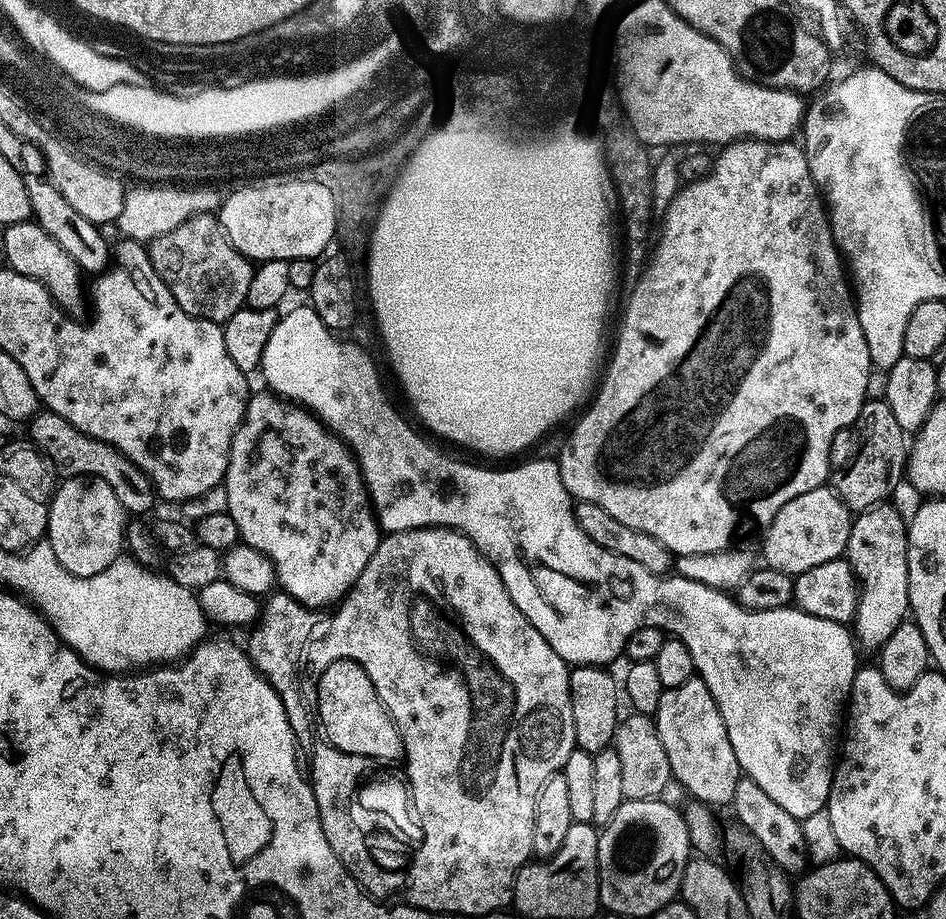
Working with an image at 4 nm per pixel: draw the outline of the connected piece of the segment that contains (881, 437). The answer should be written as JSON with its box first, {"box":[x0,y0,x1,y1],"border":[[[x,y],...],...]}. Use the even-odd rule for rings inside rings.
{"box":[834,399,909,510],"border":[[[865,399],[858,429],[860,428],[860,453],[852,460],[852,465],[845,472],[840,472],[834,481],[836,493],[852,510],[871,508],[873,504],[885,501],[906,472],[909,445],[902,426],[898,426],[898,418],[894,418],[894,410],[890,410],[887,399]]]}

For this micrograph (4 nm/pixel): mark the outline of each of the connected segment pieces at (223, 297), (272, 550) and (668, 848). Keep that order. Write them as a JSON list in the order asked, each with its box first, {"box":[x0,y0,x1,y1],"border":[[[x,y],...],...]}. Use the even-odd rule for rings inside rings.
[{"box":[146,212,253,322],"border":[[[200,212],[153,239],[146,253],[174,298],[190,315],[223,322],[245,307],[253,261],[236,249],[212,212]]]},{"box":[222,390,382,606],"border":[[[264,390],[249,395],[248,405],[244,411],[242,422],[232,439],[232,449],[228,455],[228,469],[222,481],[222,489],[228,495],[227,511],[230,512],[239,528],[239,535],[243,543],[253,544],[261,552],[266,553],[275,565],[278,584],[285,592],[296,597],[302,604],[317,606],[316,604],[335,605],[355,584],[356,579],[366,570],[366,562],[370,562],[372,552],[380,545],[382,529],[378,523],[377,513],[374,511],[373,501],[370,499],[369,485],[366,483],[365,473],[361,469],[361,462],[350,451],[349,445],[335,431],[329,430],[319,415],[313,414],[307,407],[297,406],[271,391]]]},{"box":[596,798,693,902],"border":[[[625,798],[614,810],[614,814],[608,819],[598,832],[598,854],[596,866],[598,876],[604,880],[620,896],[628,900],[660,900],[668,902],[681,887],[684,870],[689,862],[690,853],[693,851],[692,839],[688,833],[688,827],[684,821],[683,811],[679,807],[667,804],[664,798]]]}]

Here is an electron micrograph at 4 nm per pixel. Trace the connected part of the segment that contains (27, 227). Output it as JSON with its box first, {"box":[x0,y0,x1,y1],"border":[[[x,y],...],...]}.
{"box":[3,219,84,310],"border":[[[31,219],[19,220],[16,224],[9,224],[3,229],[4,232],[4,256],[7,263],[16,272],[25,272],[28,276],[42,280],[48,287],[48,292],[56,299],[57,304],[65,310],[76,310],[84,304],[84,280],[82,269],[70,253],[63,249],[58,241],[55,240],[40,223],[33,222]]]}

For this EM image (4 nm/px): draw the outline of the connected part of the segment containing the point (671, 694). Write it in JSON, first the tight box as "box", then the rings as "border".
{"box":[654,678,742,802],"border":[[[689,678],[676,687],[665,687],[654,719],[677,781],[680,779],[702,802],[735,797],[736,783],[742,778],[740,764],[730,746],[722,714],[703,680]]]}

